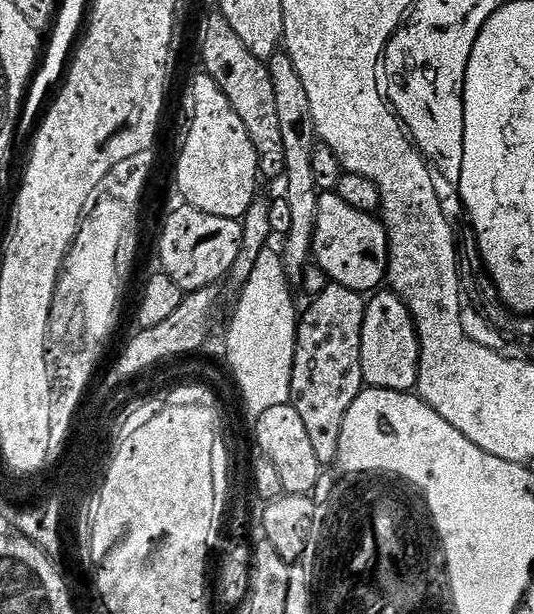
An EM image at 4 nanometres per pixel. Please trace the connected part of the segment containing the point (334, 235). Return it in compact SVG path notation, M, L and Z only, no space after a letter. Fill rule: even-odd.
M334 189L326 192L323 190L319 194L316 215L313 264L318 264L330 276L329 280L333 284L342 285L354 293L373 294L387 280L389 251L386 241L383 241L382 229L378 228L374 219L366 221L369 214L359 212L359 208L344 201Z

